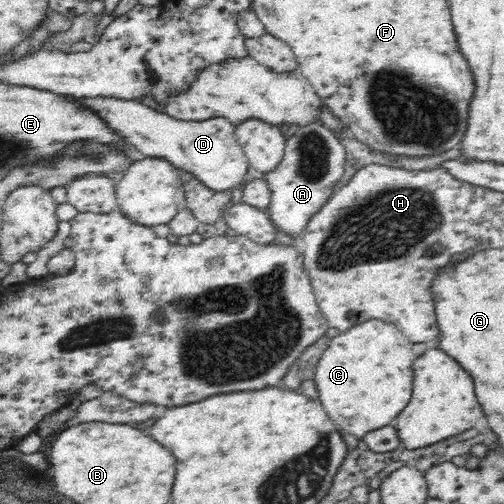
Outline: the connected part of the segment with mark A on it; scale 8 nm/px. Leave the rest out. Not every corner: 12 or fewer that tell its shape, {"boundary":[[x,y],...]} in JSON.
{"boundary":[[319,122],[287,138],[263,179],[276,232],[296,240],[345,169]]}

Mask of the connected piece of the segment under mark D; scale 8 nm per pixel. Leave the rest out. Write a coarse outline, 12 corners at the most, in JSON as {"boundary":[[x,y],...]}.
{"boundary":[[68,96],[142,154],[222,190],[250,164],[227,118]]}

